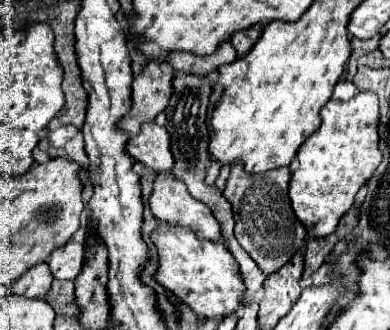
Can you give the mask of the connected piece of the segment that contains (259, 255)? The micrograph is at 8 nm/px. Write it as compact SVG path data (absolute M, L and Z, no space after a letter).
M236 164L230 170L230 178L224 190L224 198L232 204L236 220L234 236L264 274L280 270L300 250L304 242L306 228L292 210L288 198L288 182L290 182L290 170L286 166L270 170L266 174L250 176L244 174L242 164Z

